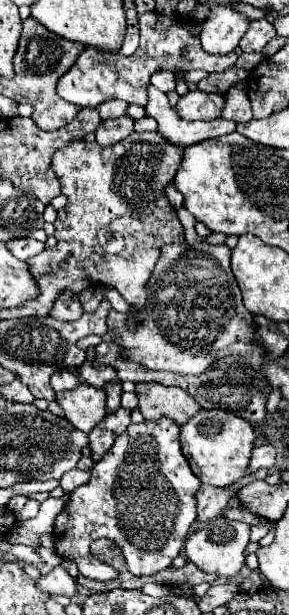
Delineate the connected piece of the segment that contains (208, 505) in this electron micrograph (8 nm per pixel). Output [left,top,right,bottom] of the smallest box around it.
[196,475,254,521]

